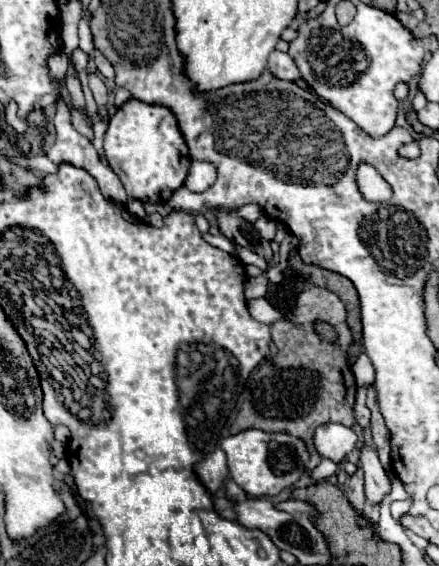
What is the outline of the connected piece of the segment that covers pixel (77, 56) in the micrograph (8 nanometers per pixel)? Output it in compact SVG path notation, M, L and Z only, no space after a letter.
M79 48L73 50L73 54L71 54L71 66L73 66L73 70L75 70L77 74L87 68L87 62L89 62L89 56L87 56L85 52L81 52Z

